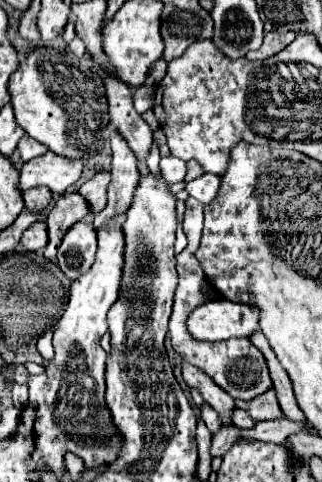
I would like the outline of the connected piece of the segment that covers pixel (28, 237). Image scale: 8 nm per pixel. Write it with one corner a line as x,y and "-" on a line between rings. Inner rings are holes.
42,221
32,223
32,225
24,231
20,243
22,243
22,247
24,247
26,251
40,251
40,249
44,249
46,243
48,243
46,223
42,223

